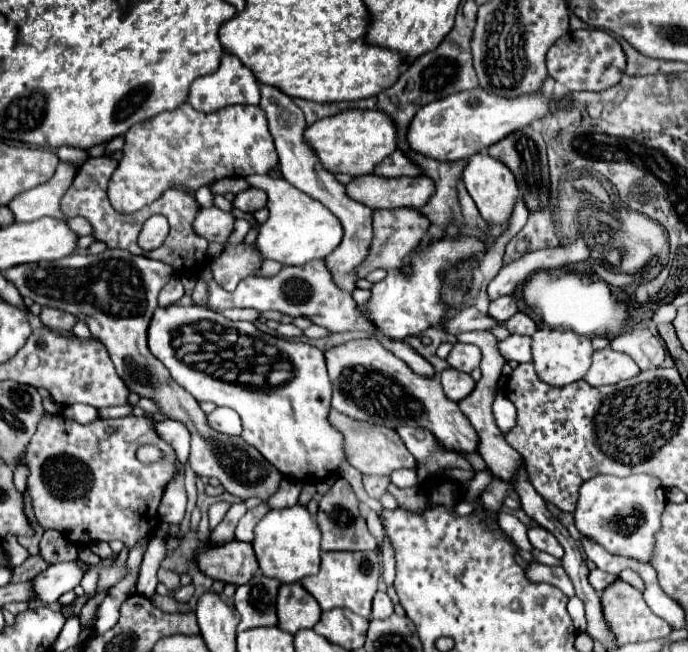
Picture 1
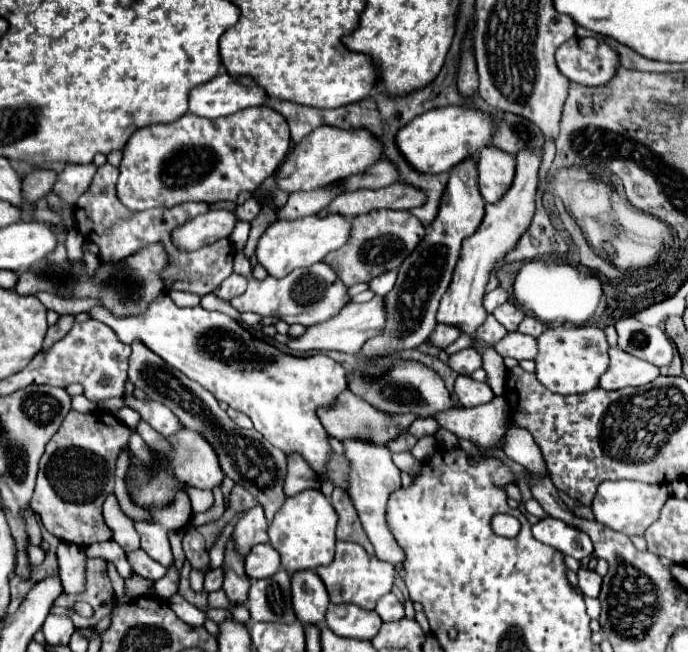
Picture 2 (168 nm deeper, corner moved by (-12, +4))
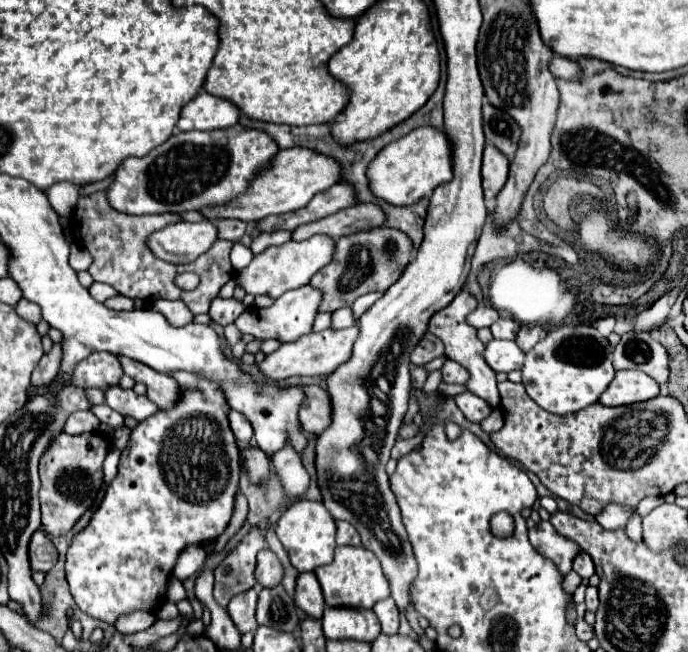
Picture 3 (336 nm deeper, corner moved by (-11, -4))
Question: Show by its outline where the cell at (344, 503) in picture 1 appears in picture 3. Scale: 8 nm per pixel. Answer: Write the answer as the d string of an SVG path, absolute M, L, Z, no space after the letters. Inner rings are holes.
M337 521L337 545L361 545L361 537L351 523Z

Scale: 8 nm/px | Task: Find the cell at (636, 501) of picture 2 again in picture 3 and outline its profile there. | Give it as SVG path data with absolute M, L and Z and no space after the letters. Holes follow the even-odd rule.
M607 505L595 519L605 529L619 529L625 527L629 517L633 515L633 509L621 509L621 505Z

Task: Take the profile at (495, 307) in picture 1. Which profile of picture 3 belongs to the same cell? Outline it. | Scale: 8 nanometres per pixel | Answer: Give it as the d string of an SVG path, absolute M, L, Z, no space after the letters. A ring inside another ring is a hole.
M499 319L491 325L491 333L493 333L495 339L515 339L519 327L521 325L513 319Z

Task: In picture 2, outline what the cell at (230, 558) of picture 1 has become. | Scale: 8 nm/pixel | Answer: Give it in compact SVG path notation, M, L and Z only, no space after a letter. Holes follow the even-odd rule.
M256 545L244 559L246 575L256 581L264 577L272 577L280 569L280 555L272 549L272 545Z

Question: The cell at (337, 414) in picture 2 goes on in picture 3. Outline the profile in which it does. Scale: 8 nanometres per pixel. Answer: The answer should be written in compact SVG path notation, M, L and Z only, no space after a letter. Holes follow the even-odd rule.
M301 385L301 389L303 389L305 399L303 399L301 409L299 409L299 423L301 423L303 431L317 435L323 429L327 429L327 421L331 421L331 405L327 401L327 391L319 385Z

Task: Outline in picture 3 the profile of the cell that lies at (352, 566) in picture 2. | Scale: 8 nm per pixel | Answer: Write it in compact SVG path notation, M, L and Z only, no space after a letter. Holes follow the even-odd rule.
M337 547L335 559L329 565L321 565L319 569L315 569L315 575L321 583L325 603L329 607L371 609L377 601L389 597L389 585L387 585L387 577L381 571L381 563L365 547ZM329 601L335 601L335 603L329 603Z

